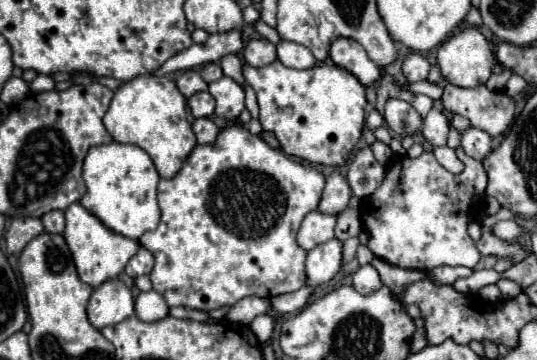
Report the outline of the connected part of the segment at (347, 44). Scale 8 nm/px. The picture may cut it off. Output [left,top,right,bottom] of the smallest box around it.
[330,38,380,88]

